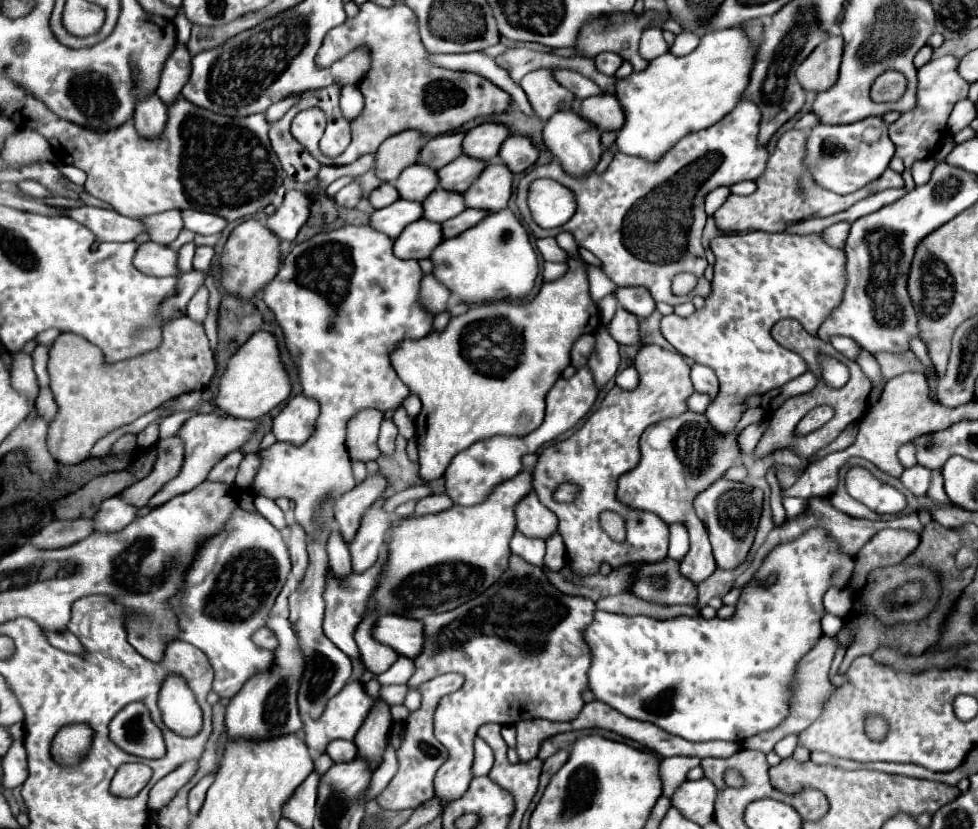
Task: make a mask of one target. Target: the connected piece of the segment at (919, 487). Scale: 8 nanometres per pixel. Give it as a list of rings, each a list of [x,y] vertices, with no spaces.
[[[915,465],[911,469],[905,469],[899,479],[905,485],[905,489],[909,489],[915,497],[923,496],[929,487],[929,469]]]

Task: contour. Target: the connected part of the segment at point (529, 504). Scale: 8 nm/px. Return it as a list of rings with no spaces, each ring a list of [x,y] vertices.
[[[531,491],[515,505],[515,519],[517,529],[527,537],[547,539],[551,533],[557,531],[555,515],[537,499],[537,493]]]

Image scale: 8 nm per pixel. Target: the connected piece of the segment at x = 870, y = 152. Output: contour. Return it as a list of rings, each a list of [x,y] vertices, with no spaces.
[[[867,117],[847,125],[819,123],[807,133],[803,165],[819,187],[837,195],[847,195],[879,179],[879,175],[887,169],[893,153],[895,147],[887,135],[887,125],[881,121],[881,117]]]

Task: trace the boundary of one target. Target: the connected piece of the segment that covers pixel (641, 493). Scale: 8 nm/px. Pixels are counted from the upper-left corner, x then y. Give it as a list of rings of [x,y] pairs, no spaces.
[[[749,407],[741,421],[737,423],[737,429],[733,435],[721,437],[715,433],[705,415],[685,411],[677,417],[661,419],[645,429],[641,435],[641,459],[639,463],[627,471],[623,477],[619,477],[619,489],[617,489],[617,501],[631,509],[639,511],[649,511],[661,517],[667,525],[675,521],[683,521],[687,525],[689,537],[691,537],[691,551],[685,555],[681,561],[681,573],[691,579],[693,583],[701,583],[707,577],[711,577],[717,569],[713,553],[711,553],[711,543],[707,539],[705,525],[701,519],[693,513],[693,499],[699,491],[707,489],[713,481],[717,481],[729,467],[735,465],[739,457],[739,447],[737,447],[737,433],[751,425],[763,421],[763,409],[761,407]]]

